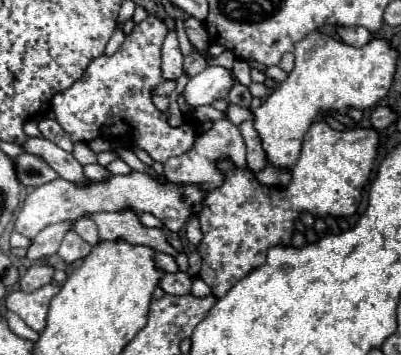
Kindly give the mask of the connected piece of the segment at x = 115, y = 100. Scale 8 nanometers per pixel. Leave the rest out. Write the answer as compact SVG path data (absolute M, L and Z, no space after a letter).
M147 16L143 22L135 24L117 54L95 58L81 80L53 98L51 110L55 112L55 120L73 142L91 142L97 136L103 140L127 136L131 144L143 148L155 162L167 162L171 156L179 156L191 148L195 126L185 122L179 128L171 128L167 124L167 114L159 112L151 102L153 86L163 82L159 76L159 56L165 34L165 22L157 16Z

